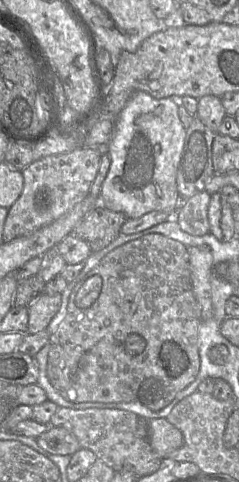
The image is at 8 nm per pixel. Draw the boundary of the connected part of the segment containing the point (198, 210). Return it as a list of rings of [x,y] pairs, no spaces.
[[[205,191],[182,199],[182,203],[176,211],[176,220],[184,232],[195,236],[203,236],[209,233],[209,201],[210,194]]]

